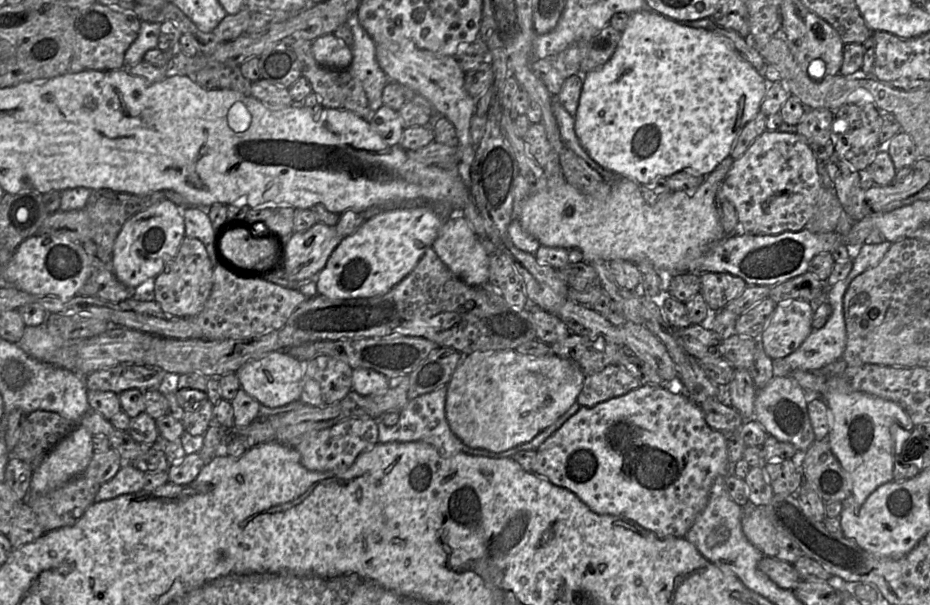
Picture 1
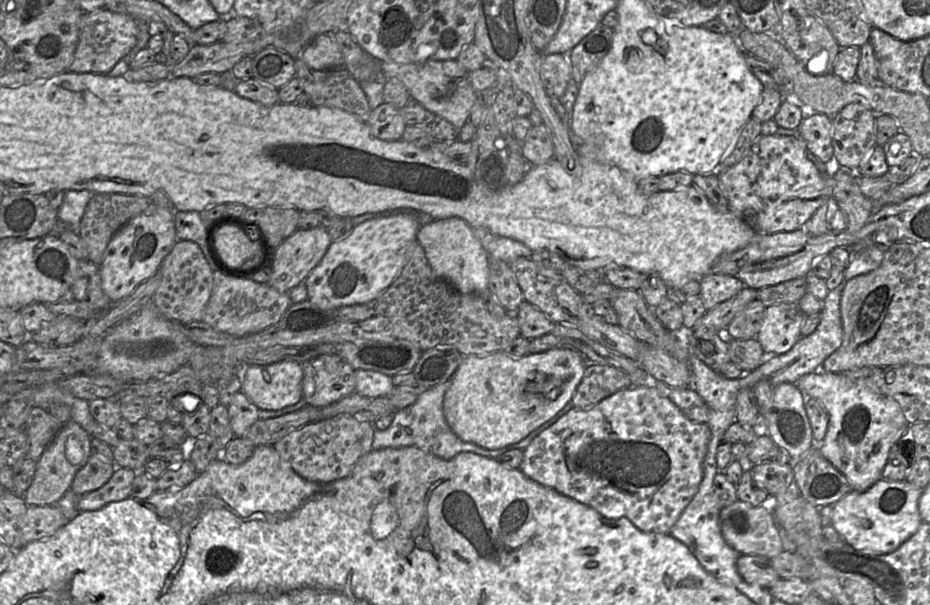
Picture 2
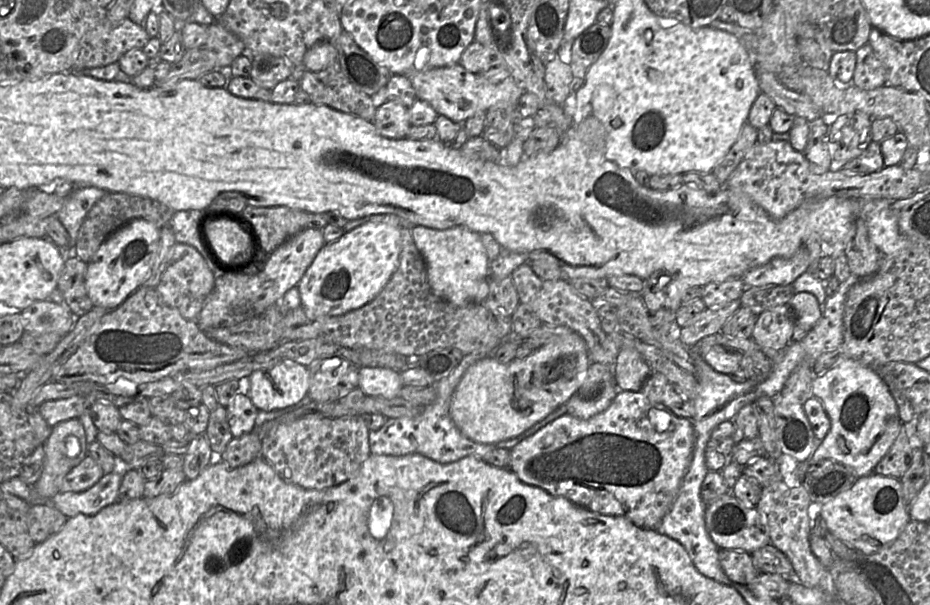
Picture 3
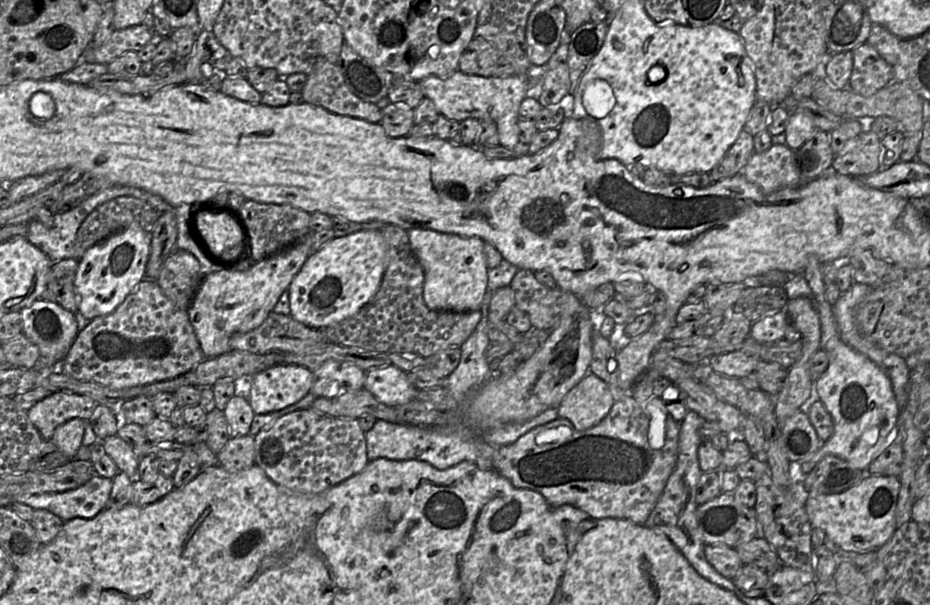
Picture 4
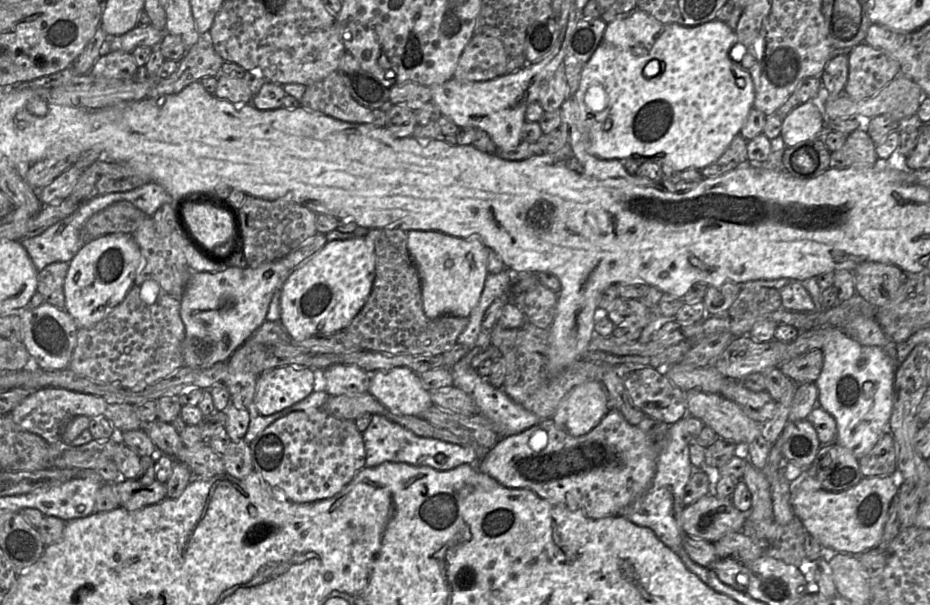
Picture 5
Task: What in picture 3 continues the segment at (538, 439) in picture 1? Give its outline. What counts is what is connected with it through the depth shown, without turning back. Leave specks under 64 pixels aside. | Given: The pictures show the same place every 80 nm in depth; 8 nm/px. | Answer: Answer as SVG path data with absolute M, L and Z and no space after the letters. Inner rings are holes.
M471 353L464 355L462 361L450 375L443 378L435 385L431 385L436 388L436 399L431 404L423 407L418 415L413 417L387 419L379 430L369 431L370 456L402 457L410 454L419 454L441 464L453 463L466 457L477 457L484 459L487 454L497 448L511 450L525 438L533 435L541 428L567 413L565 404L561 405L542 420L524 431L522 434L495 444L478 443L467 438L457 428L450 417L450 401L455 388L459 384L467 369L485 356L490 356L490 353Z

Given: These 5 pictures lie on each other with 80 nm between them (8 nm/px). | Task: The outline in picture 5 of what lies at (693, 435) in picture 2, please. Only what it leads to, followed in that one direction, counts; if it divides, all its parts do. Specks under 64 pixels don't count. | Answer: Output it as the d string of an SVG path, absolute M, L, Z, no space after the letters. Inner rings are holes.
M610 409L591 431L572 436L558 428L552 419L542 419L539 424L500 440L475 467L505 487L528 489L554 505L580 511L591 519L620 516L625 507L635 502L650 487L659 453L653 442L666 435L669 425L655 423L649 431L644 431L639 426L629 424L619 410Z

